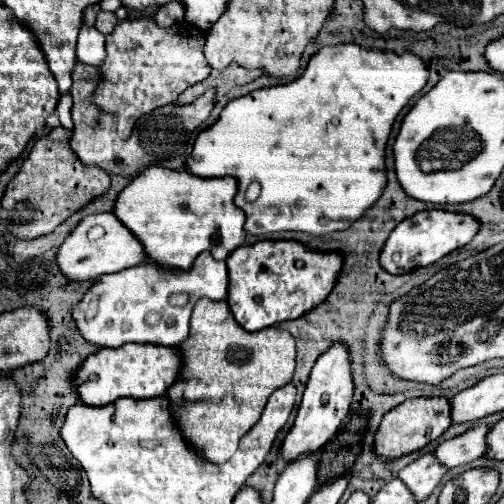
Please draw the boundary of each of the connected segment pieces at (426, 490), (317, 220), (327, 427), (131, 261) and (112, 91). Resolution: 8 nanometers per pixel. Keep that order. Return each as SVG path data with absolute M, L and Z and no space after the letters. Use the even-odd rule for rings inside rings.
M423 454L421 458L417 458L399 472L399 480L415 496L415 502L421 502L435 490L445 472L447 470L441 468L433 454Z
M339 44L339 46L323 46L317 54L311 56L309 66L305 68L305 72L295 78L289 84L279 84L279 86L271 86L271 88L261 88L261 90L253 90L247 96L241 98L233 98L219 114L217 122L205 130L199 132L195 144L193 144L193 152L191 156L185 160L185 166L191 174L201 176L201 178L223 178L223 176L233 176L237 180L237 194L235 194L235 206L239 206L245 214L247 214L247 226L245 230L253 236L259 234L267 234L267 232L279 232L279 230L293 230L293 232L307 232L313 236L325 236L329 232L337 232L337 230L347 230L355 220L359 220L365 210L369 206L373 206L373 202L381 196L383 188L385 188L385 146L387 146L387 138L391 134L391 126L397 118L397 114L401 112L401 108L411 100L413 94L417 94L425 82L429 78L429 70L427 66L413 54L405 52L405 54L395 54L394 51L365 49L359 48L357 44ZM251 182L259 182L261 184L261 194L255 202L245 202L245 188Z
M337 342L325 354L321 354L317 364L313 366L307 388L303 392L303 400L301 400L295 424L285 436L279 448L279 456L285 462L293 462L299 456L319 452L337 434L339 426L347 418L351 398L353 398L353 380L351 380L351 368L349 368L349 352L345 344Z
M113 214L85 216L73 228L73 232L69 232L69 236L61 244L61 250L57 252L57 266L61 274L71 282L97 280L101 274L121 272L125 268L141 264L143 260L145 260L145 252L141 242L137 242L137 238L133 238L129 228L125 228Z
M151 18L119 20L117 28L105 38L105 66L101 64L101 82L91 102L105 114L115 116L115 126L122 139L131 136L136 122L143 116L175 102L189 86L203 82L211 66L205 60L203 44L207 34L189 22L159 28Z

